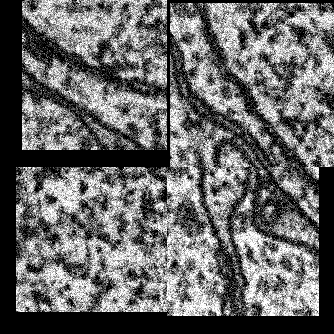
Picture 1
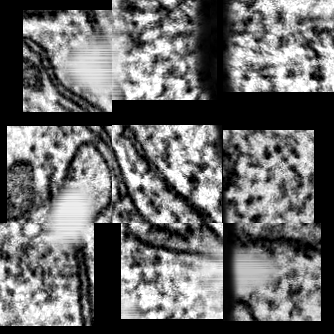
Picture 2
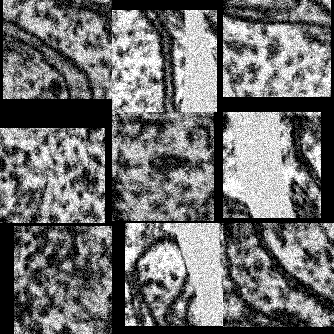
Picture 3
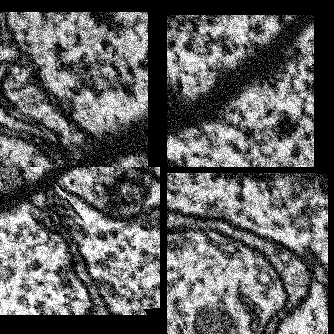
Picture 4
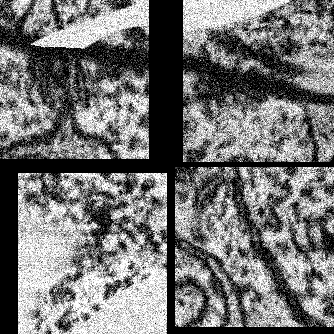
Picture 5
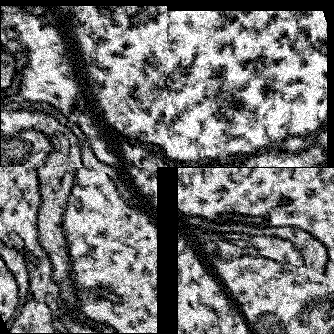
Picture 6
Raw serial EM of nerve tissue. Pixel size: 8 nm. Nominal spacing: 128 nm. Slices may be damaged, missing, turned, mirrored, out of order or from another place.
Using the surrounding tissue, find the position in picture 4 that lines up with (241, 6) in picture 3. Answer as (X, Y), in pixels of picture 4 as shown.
(113, 210)

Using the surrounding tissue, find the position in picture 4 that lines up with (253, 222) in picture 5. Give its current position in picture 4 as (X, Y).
(70, 97)

